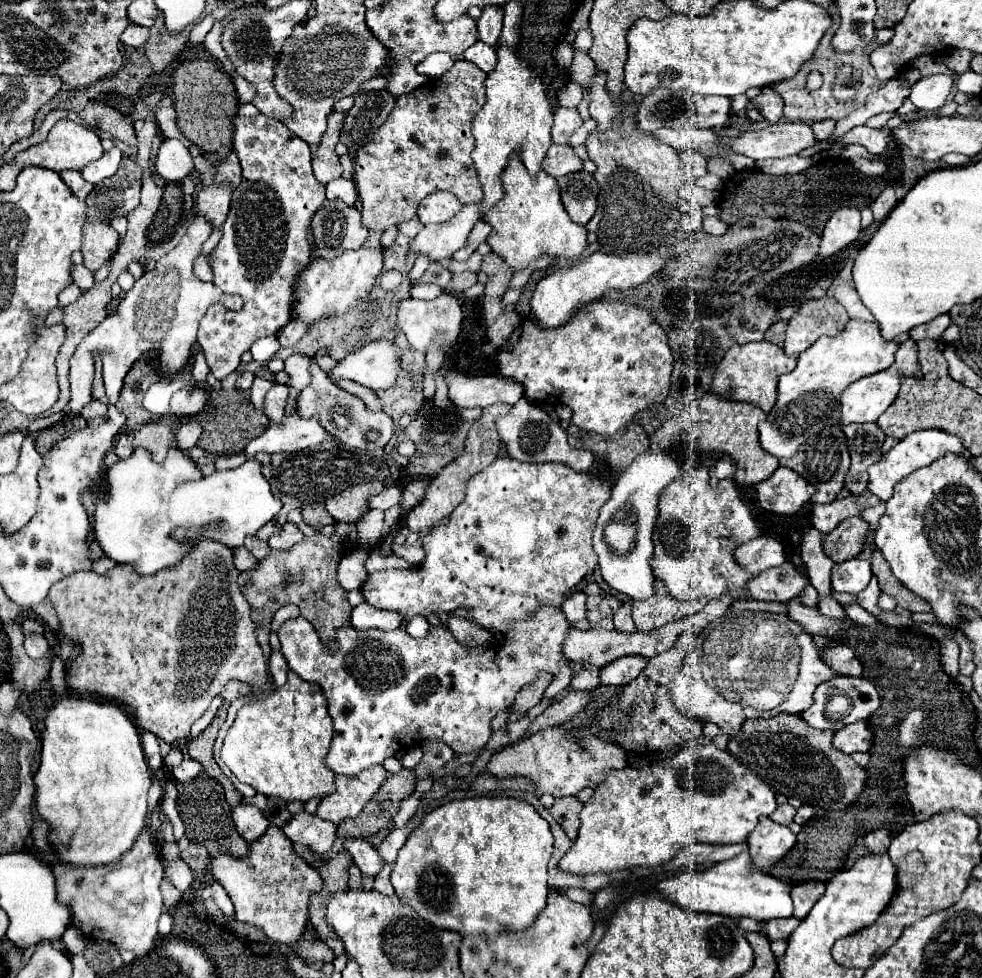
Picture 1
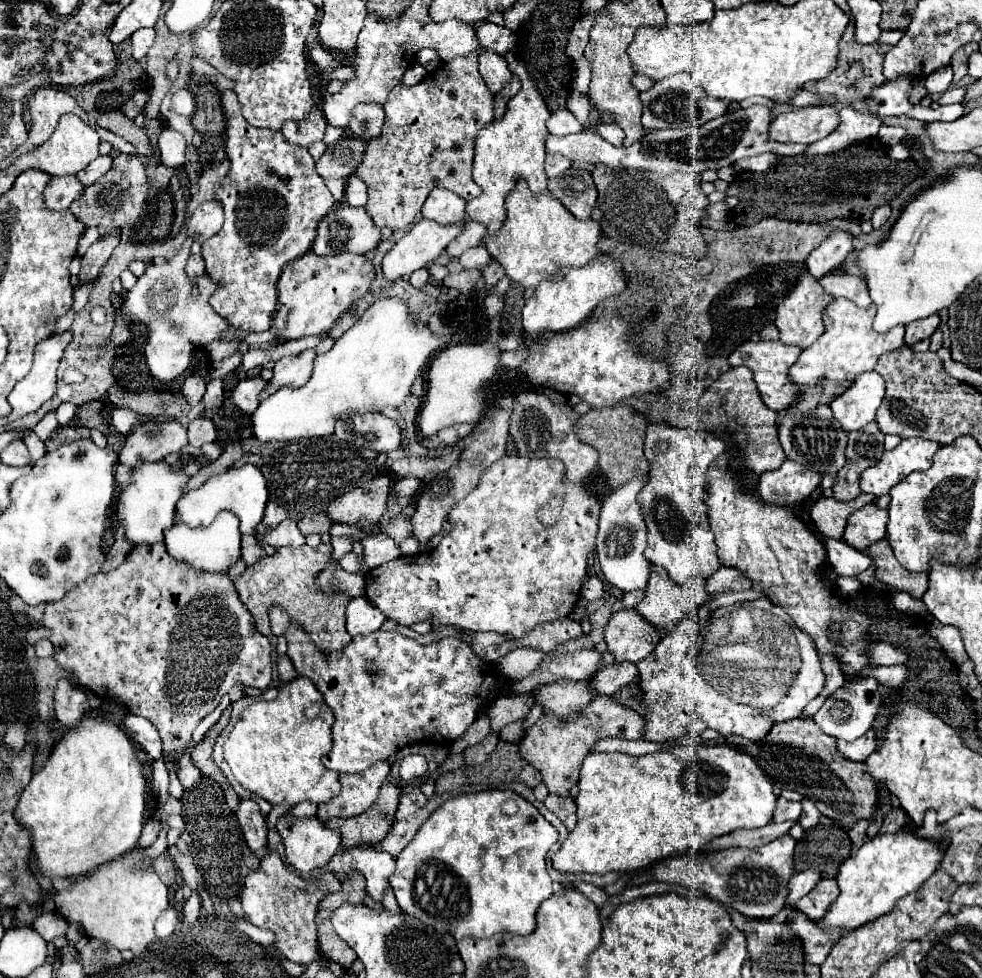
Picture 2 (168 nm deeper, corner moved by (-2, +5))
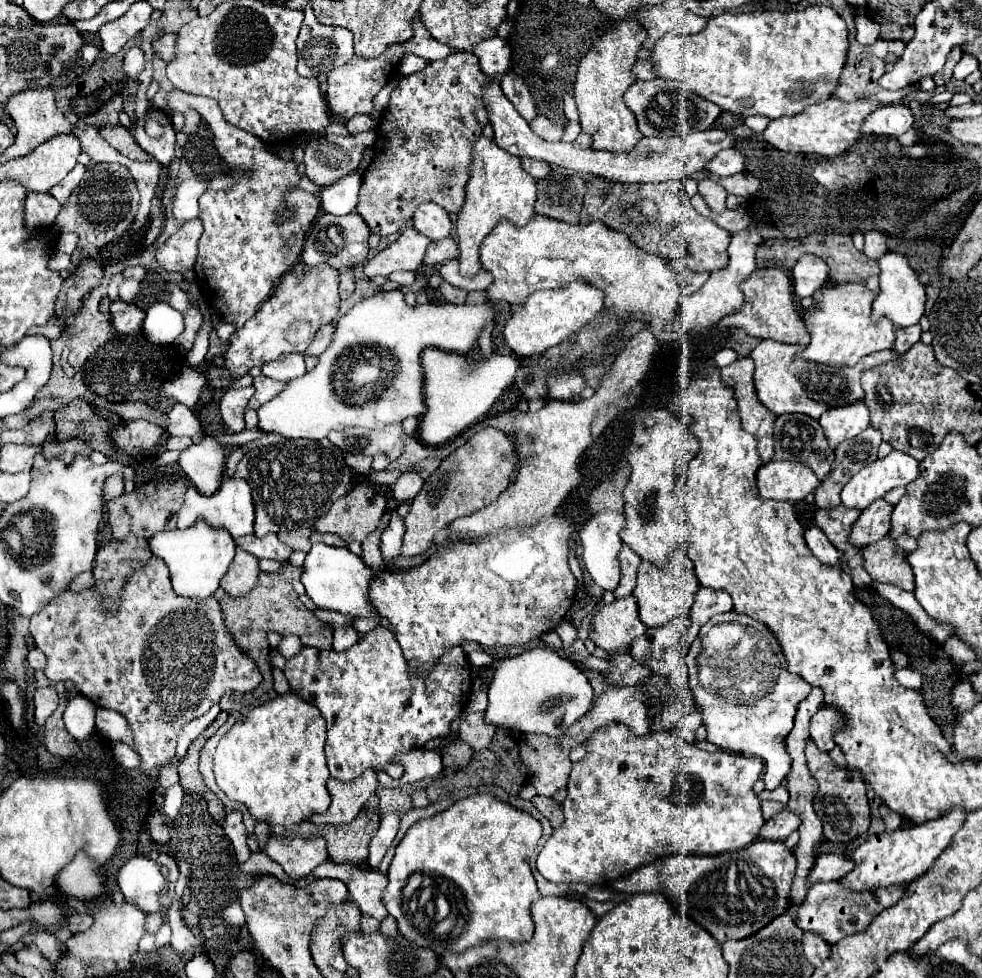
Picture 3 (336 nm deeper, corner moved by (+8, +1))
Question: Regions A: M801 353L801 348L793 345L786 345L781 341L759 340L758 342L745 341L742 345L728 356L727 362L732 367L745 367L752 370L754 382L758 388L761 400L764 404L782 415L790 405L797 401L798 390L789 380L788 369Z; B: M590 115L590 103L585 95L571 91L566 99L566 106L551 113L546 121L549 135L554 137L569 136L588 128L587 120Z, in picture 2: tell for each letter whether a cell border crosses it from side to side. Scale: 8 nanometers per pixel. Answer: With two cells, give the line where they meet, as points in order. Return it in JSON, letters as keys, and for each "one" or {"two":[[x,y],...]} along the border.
{"A":"one","B":{"two":[[565,106],[582,124],[584,129]]}}

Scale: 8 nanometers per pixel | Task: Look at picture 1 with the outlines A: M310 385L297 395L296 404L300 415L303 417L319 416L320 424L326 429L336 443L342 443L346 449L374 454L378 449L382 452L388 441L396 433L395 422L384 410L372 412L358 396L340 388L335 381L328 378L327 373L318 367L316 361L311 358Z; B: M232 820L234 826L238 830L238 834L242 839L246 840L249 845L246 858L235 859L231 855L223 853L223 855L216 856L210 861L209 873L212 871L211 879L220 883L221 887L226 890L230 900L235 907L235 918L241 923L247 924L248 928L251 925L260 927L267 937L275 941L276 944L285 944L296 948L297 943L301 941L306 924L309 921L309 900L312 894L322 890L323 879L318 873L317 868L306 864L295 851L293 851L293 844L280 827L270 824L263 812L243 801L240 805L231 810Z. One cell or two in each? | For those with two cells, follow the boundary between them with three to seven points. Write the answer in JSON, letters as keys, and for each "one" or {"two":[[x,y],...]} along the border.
{"A":"one","B":{"two":[[271,824],[261,835],[249,845]]}}

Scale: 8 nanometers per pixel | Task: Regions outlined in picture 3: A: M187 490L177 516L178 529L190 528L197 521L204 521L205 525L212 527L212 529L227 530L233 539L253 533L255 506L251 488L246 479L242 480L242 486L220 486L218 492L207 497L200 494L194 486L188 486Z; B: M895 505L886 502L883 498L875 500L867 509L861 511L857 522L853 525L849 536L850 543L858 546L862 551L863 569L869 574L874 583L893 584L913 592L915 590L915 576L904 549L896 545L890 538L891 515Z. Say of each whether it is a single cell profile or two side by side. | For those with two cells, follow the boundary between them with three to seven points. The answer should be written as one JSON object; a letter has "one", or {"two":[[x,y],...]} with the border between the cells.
{"A":"one","B":{"two":[[888,535],[884,535],[861,549]]}}

